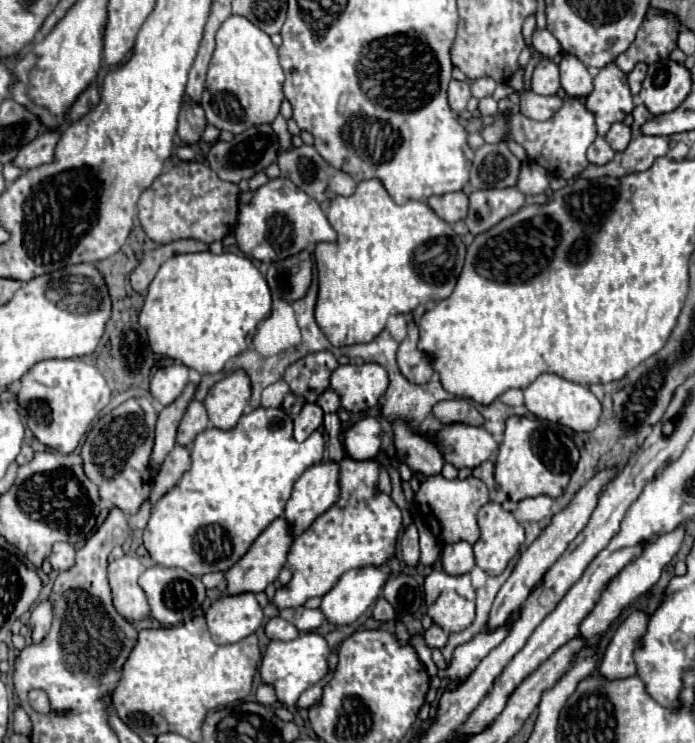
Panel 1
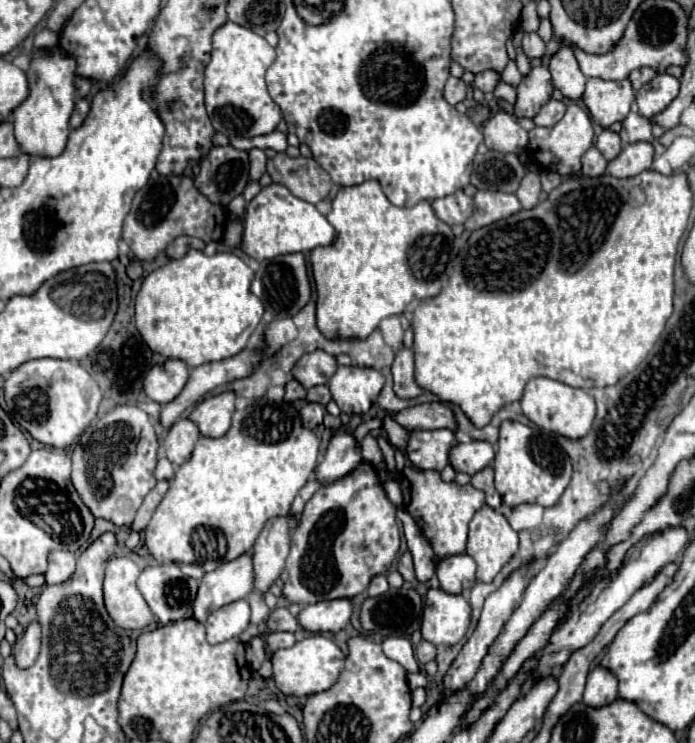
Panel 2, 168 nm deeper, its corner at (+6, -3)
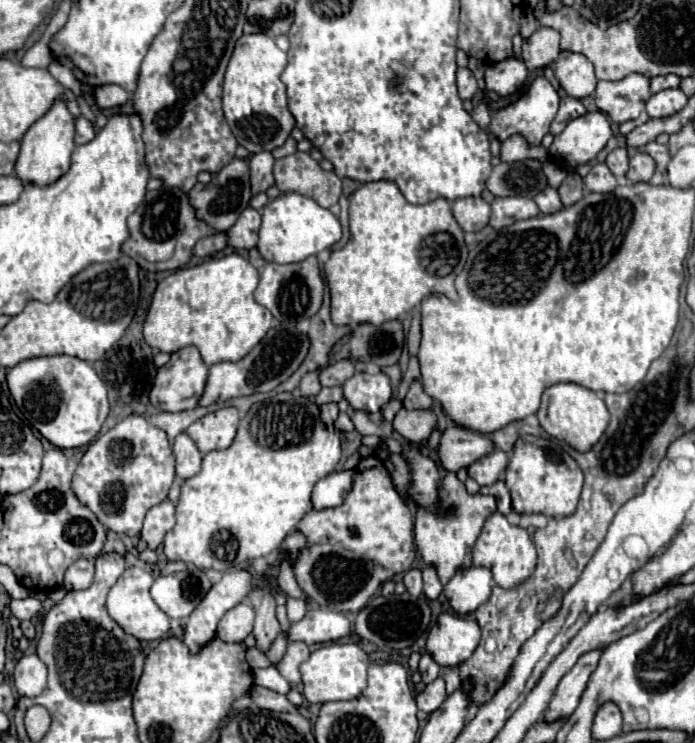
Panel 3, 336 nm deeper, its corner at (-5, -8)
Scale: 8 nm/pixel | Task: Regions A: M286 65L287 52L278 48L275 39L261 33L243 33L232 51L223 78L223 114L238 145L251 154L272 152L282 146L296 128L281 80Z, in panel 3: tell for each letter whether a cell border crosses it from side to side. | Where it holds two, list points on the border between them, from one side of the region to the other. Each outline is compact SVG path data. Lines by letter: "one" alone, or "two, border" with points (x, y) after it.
A: one

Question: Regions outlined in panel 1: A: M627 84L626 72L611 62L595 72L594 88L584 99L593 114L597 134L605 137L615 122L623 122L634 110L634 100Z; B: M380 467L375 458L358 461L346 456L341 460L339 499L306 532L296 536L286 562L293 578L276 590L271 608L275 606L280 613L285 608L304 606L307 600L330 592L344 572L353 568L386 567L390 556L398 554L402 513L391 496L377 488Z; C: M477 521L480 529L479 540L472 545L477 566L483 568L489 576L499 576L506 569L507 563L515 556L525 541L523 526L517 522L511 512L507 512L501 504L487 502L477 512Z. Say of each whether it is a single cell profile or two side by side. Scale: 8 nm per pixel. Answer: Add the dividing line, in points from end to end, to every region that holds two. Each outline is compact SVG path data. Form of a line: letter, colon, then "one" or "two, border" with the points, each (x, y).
A: one
B: one
C: one

